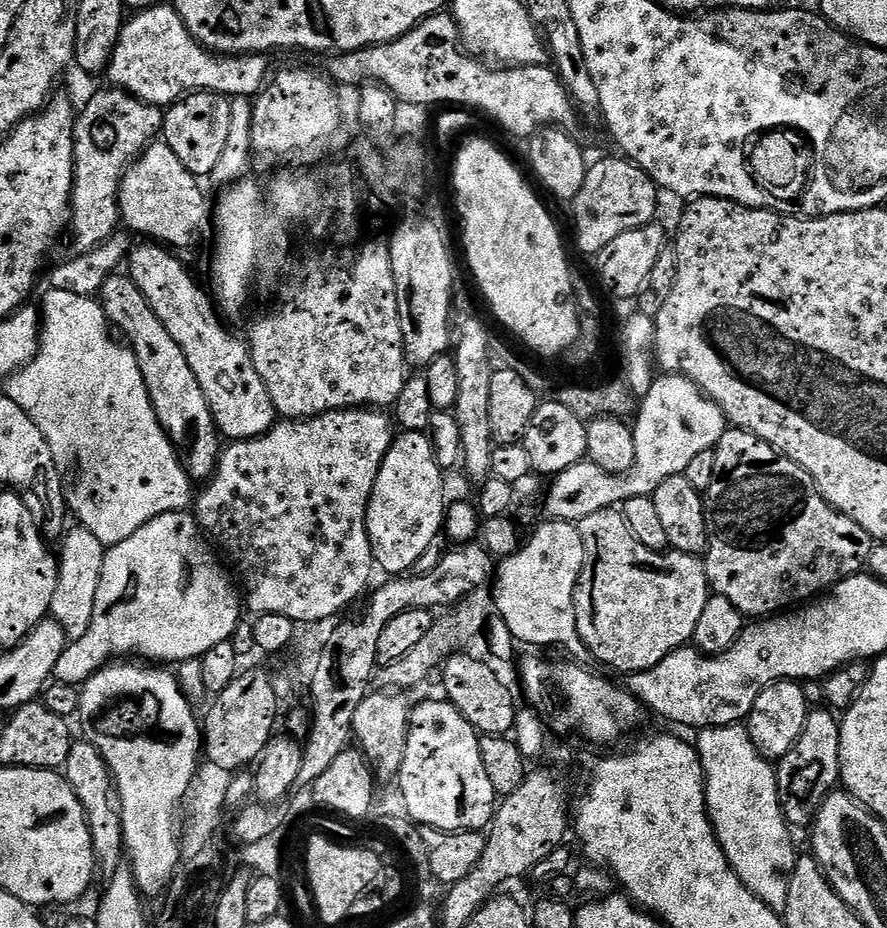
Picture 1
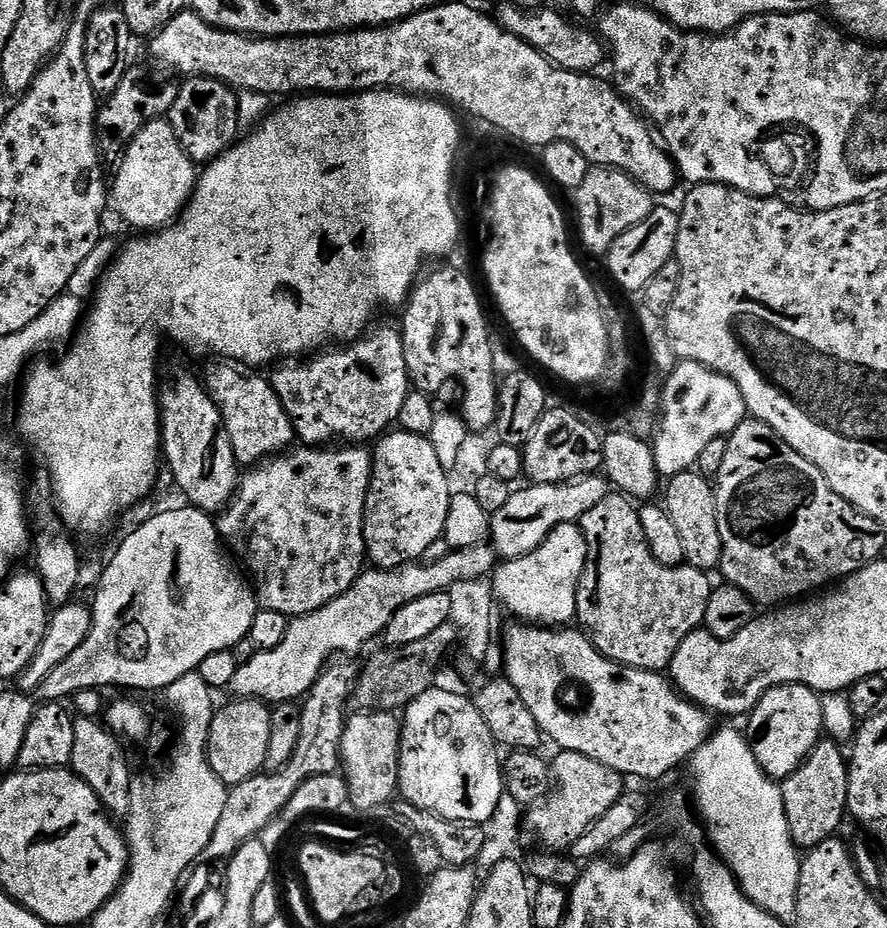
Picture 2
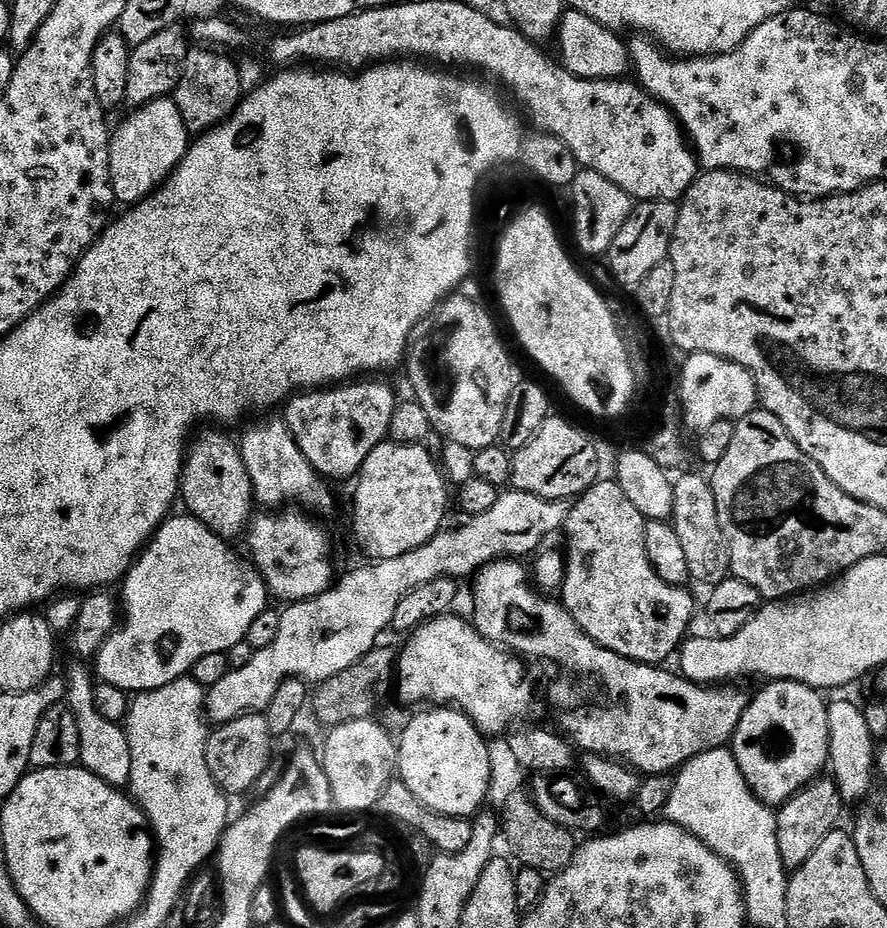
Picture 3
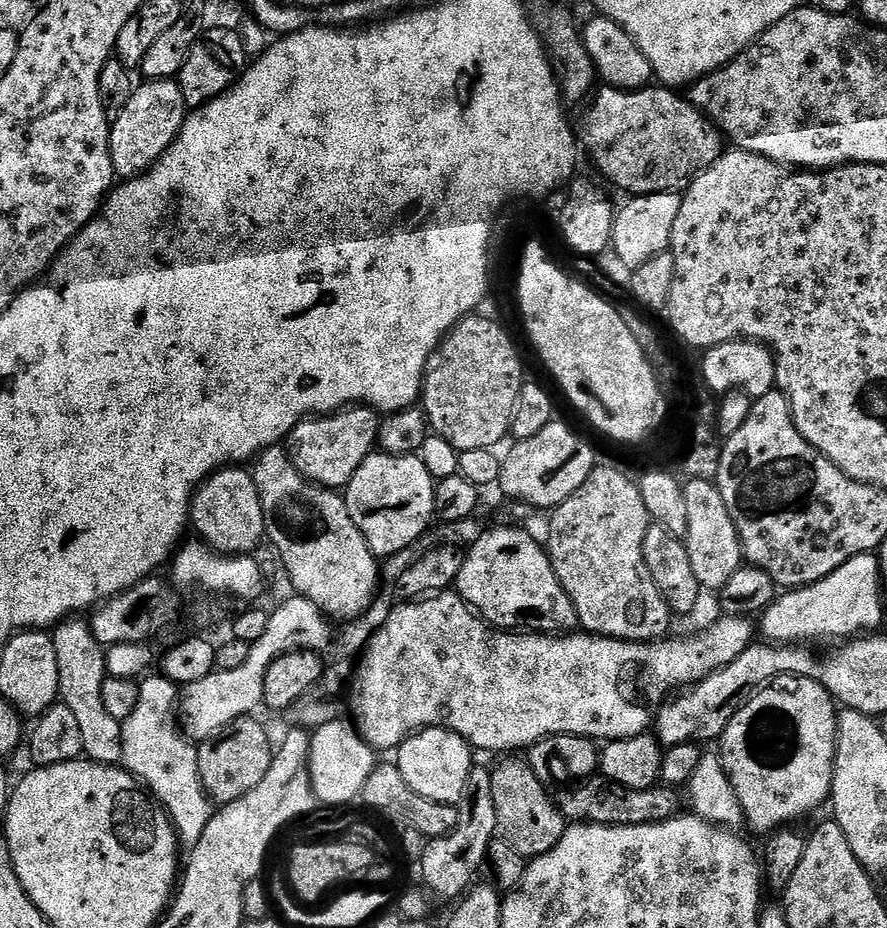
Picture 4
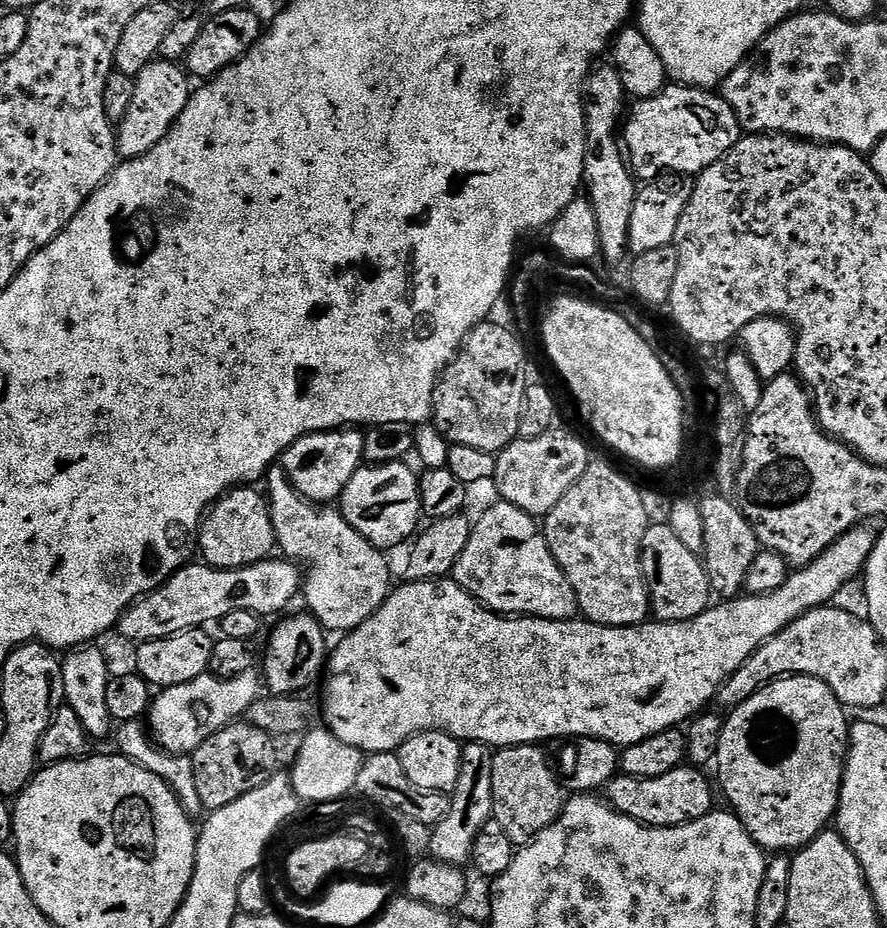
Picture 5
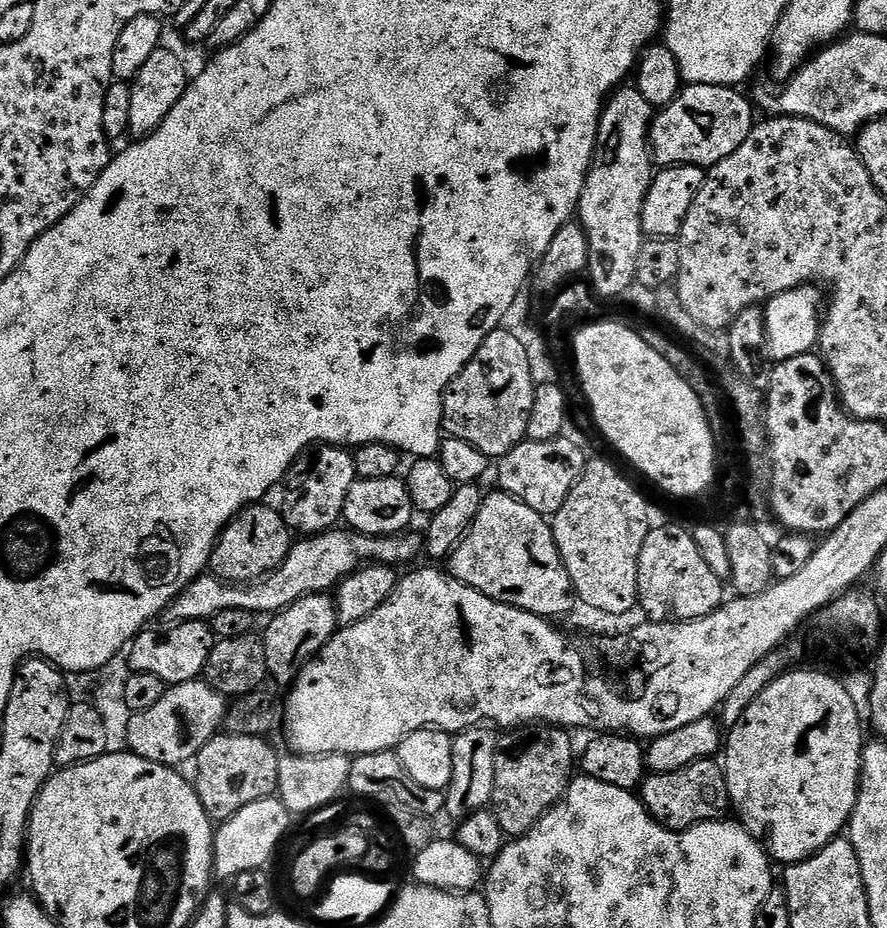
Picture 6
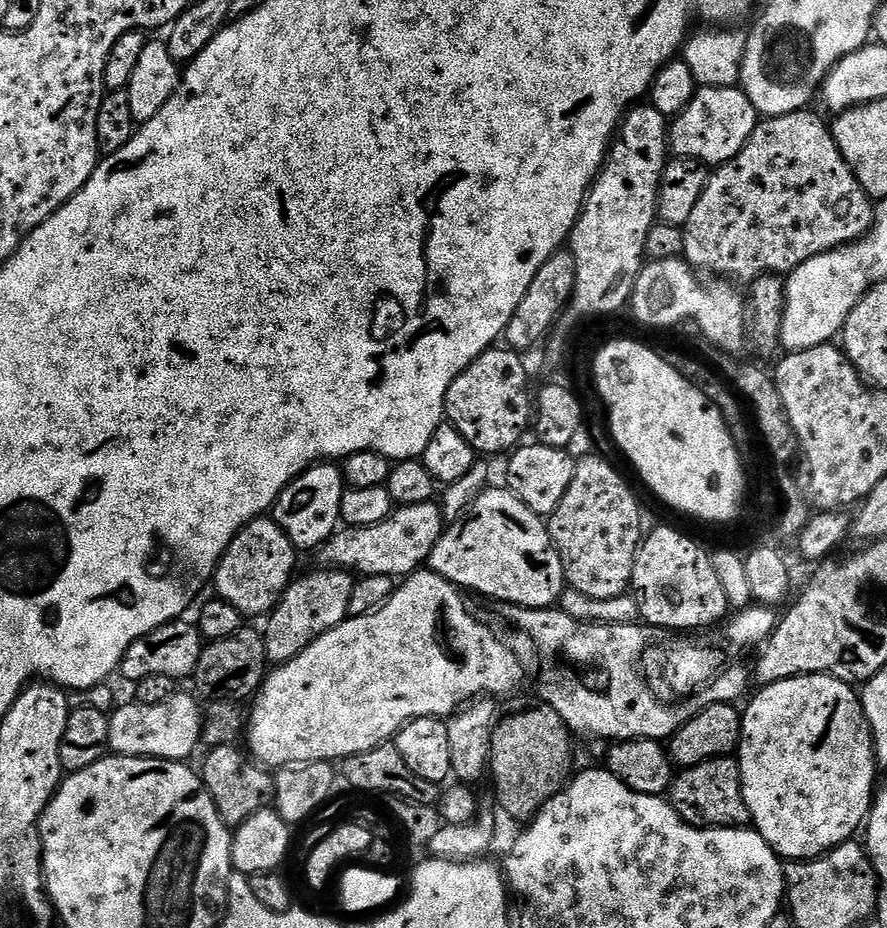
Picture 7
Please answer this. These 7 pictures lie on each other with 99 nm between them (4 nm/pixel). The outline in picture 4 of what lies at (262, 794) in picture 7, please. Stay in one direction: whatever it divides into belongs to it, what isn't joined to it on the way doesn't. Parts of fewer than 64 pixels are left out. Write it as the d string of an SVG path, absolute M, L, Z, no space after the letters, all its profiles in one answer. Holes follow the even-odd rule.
M243 716L241 720L230 722L230 726L198 747L198 774L202 778L204 793L216 806L238 802L238 798L250 794L250 790L254 790L254 786L266 778L273 755L274 740L272 744L267 730L256 718Z

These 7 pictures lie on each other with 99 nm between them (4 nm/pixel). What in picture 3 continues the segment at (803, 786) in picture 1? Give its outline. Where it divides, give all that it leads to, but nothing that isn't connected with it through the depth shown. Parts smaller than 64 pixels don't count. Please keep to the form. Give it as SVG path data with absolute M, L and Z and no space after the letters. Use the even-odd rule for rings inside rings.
M831 778L811 780L805 788L798 790L786 803L779 805L776 812L776 833L778 834L778 854L782 854L784 867L795 870L806 866L806 861L818 850L818 842L826 834L837 831L840 815L846 808L846 801L840 797L836 781Z

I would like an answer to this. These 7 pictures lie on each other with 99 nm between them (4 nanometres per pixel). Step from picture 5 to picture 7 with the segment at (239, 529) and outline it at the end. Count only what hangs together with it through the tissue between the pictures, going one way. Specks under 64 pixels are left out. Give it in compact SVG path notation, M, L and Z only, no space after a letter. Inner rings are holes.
M272 518L251 520L230 542L214 577L215 595L239 610L241 617L271 613L294 579L298 549Z

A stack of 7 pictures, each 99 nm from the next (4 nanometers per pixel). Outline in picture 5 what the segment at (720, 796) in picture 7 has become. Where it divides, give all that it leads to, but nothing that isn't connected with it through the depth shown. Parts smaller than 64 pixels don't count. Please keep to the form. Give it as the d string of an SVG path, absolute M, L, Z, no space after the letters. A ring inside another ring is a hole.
M681 766L670 770L670 774L658 774L658 778L638 778L617 774L606 785L607 803L616 812L634 818L640 824L651 828L673 828L694 822L698 818L710 815L714 810L712 804L718 800L718 792L708 781L707 771L696 766Z

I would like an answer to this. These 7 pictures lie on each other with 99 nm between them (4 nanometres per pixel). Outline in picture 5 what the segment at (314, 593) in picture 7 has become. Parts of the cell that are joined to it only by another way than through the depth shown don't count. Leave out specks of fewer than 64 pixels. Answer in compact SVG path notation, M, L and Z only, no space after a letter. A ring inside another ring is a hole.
M311 614L305 616L292 616L289 620L281 619L276 629L272 632L272 637L268 640L268 653L262 656L262 676L266 681L266 688L274 696L295 696L303 693L303 688L308 688L316 679L321 679L326 668L326 661L330 655L330 643L326 637L323 625Z

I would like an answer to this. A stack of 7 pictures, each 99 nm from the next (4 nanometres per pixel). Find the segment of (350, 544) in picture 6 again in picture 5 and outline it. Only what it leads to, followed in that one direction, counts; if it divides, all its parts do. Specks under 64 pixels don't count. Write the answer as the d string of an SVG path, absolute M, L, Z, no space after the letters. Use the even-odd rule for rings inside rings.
M269 558L245 568L213 568L207 562L189 563L147 596L141 596L120 618L118 632L128 640L143 642L166 638L191 628L215 625L233 610L250 610L261 618L279 617L284 607L302 592L302 568L287 558Z

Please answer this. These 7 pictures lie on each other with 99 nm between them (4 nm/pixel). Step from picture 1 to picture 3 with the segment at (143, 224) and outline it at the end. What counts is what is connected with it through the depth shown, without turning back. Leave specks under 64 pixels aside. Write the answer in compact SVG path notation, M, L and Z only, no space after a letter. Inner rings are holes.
M175 99L155 100L129 113L121 122L120 129L111 133L108 146L112 195L124 206L139 204L162 187L188 153L190 143L190 133L182 122Z

